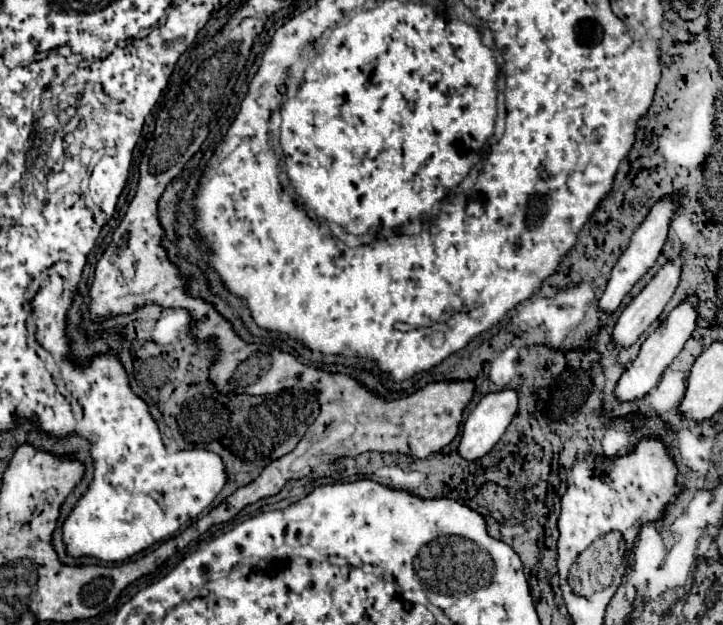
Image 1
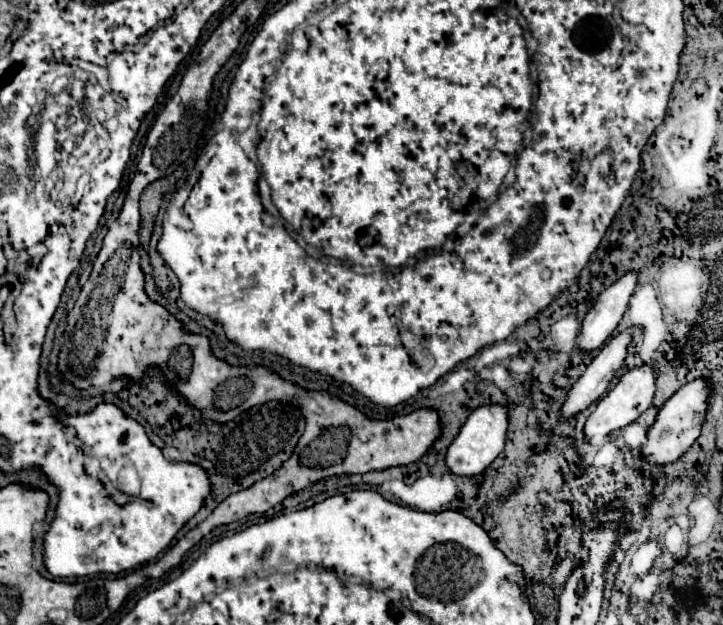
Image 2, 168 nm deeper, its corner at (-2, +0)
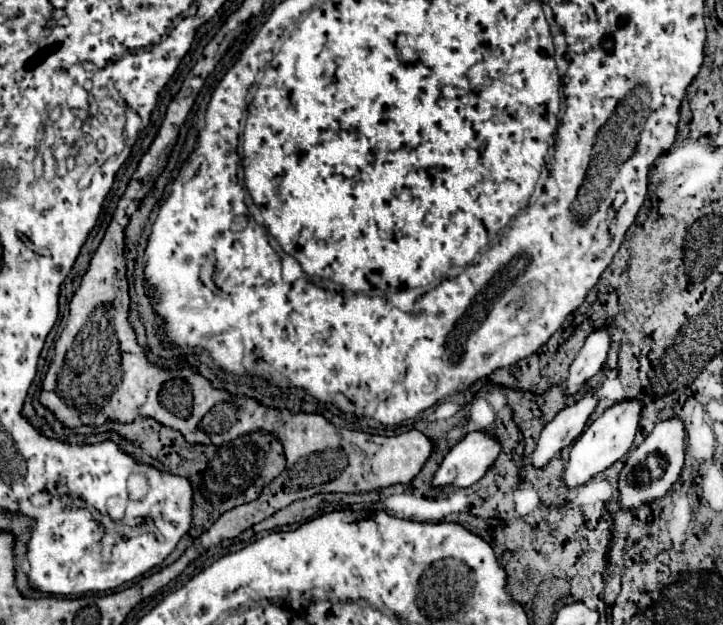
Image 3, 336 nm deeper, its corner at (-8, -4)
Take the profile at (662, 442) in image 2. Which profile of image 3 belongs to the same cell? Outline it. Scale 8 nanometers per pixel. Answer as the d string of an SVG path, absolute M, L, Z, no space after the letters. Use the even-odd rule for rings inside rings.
M680 417L666 419L654 427L654 431L644 439L642 445L638 445L632 455L626 461L626 467L620 475L620 503L628 509L638 507L644 501L654 501L662 497L672 483L678 479L686 455L686 427ZM654 457L660 457L660 465L654 465Z

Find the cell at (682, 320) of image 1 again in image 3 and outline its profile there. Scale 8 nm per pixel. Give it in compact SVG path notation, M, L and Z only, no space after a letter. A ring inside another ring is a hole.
M624 399L624 401L608 407L596 421L592 421L592 425L586 427L586 431L576 439L576 443L570 451L570 461L564 469L566 485L570 485L570 487L582 485L590 477L608 469L614 461L622 459L634 443L638 423L640 423L640 411L642 411L642 401L640 399Z

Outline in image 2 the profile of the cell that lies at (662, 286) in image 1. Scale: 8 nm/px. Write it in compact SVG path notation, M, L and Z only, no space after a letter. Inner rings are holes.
M624 331L618 337L610 339L610 343L604 345L604 349L600 349L600 353L592 359L584 375L568 391L566 401L558 411L562 421L572 419L580 411L586 411L592 403L600 399L600 395L606 393L616 371L624 363L628 343L630 343L630 333Z

